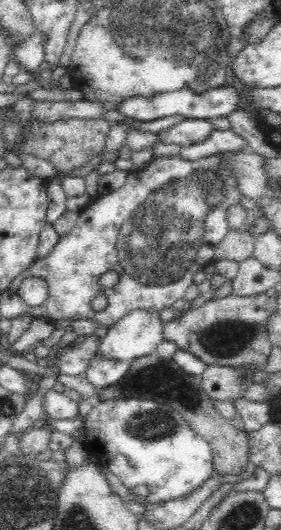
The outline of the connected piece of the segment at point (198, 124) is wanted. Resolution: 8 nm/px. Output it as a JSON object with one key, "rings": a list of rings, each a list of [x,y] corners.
{"rings":[[[184,119],[179,124],[168,128],[167,130],[162,130],[156,134],[156,144],[154,144],[154,148],[158,143],[164,144],[177,144],[181,147],[194,144],[196,142],[202,142],[204,138],[208,138],[210,132],[215,128],[216,124],[213,121],[209,121],[207,119]]]}

